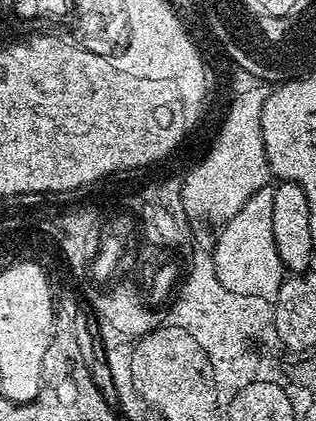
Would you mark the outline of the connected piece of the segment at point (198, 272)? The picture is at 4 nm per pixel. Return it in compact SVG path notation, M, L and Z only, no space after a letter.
M198 243L189 254L188 266L184 268L178 294L179 290L181 295L177 298L174 308L178 312L187 310L190 314L180 320L180 325L206 351L209 361L213 364L212 376L217 387L239 388L258 382L283 383L284 378L279 372L267 370L265 360L256 353L251 353L247 344L248 340L256 336L262 340L275 337L273 303L264 297L249 296L226 289L217 278L209 243Z

